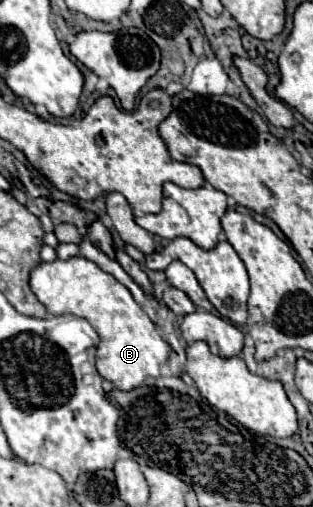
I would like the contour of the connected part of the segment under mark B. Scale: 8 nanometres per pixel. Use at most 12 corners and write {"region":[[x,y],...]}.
{"region":[[83,256],[41,262],[49,314],[101,336],[97,372],[119,390],[161,374],[169,346],[129,288]]}

